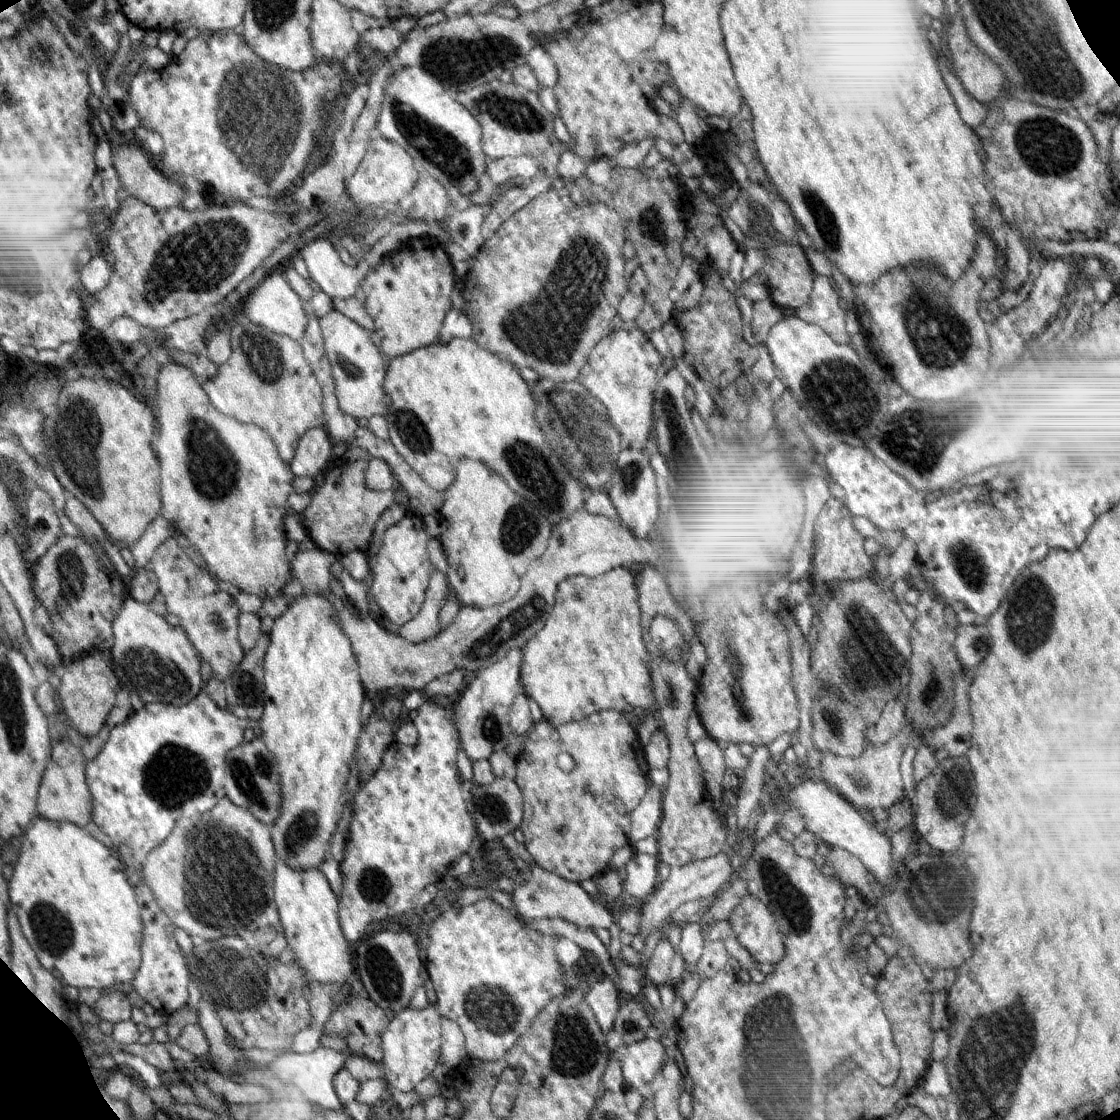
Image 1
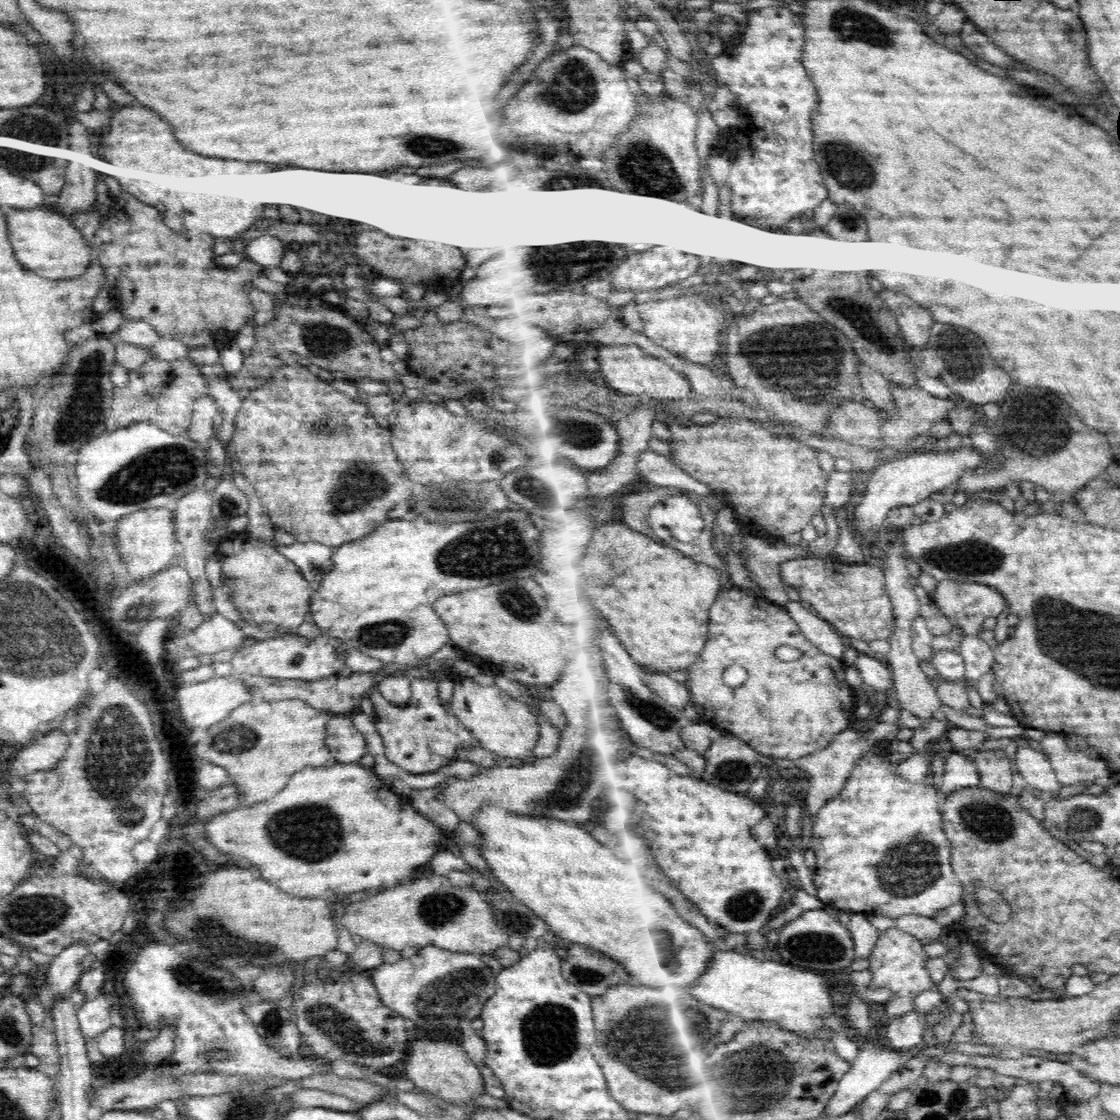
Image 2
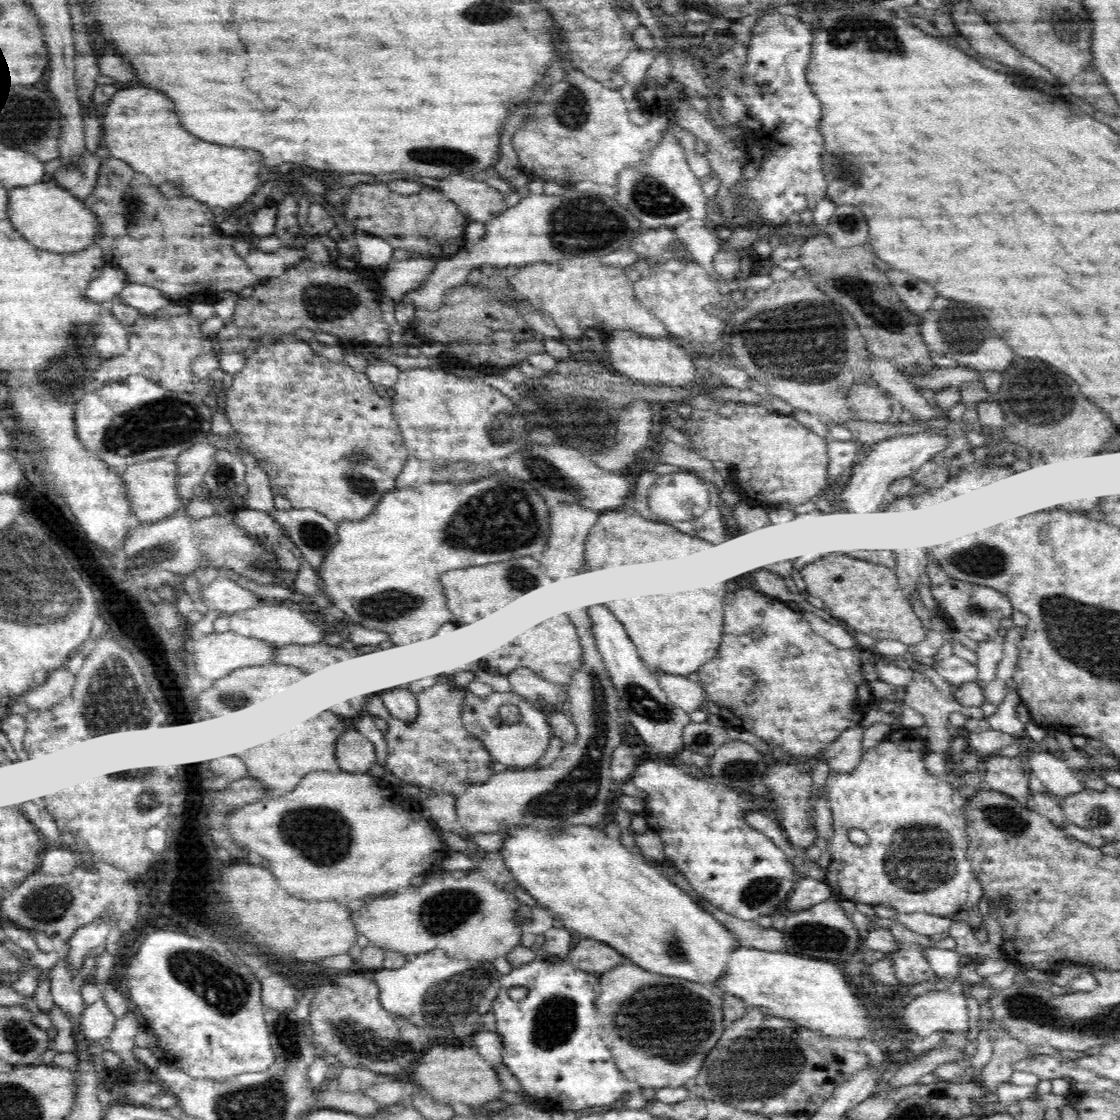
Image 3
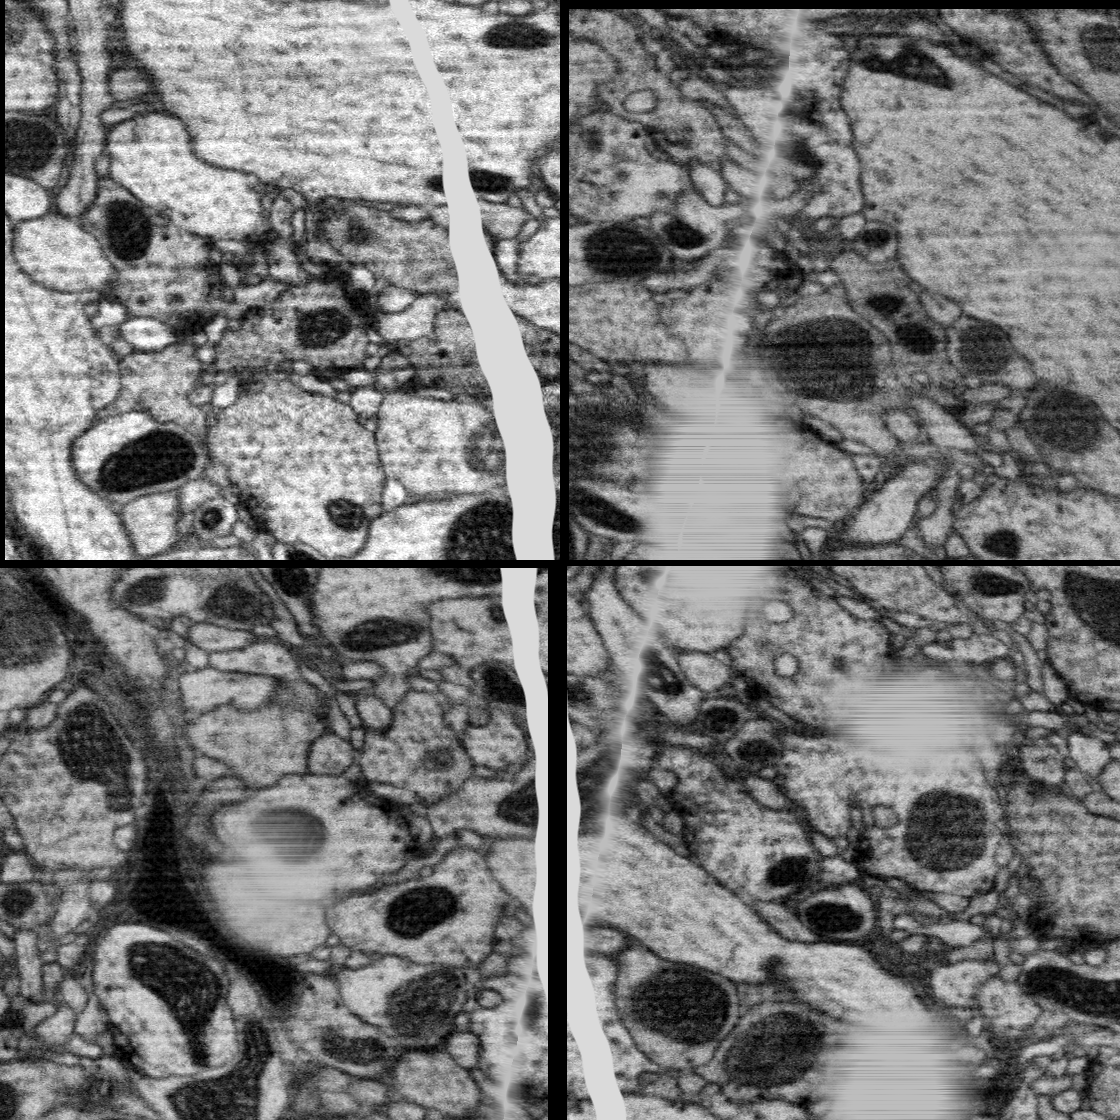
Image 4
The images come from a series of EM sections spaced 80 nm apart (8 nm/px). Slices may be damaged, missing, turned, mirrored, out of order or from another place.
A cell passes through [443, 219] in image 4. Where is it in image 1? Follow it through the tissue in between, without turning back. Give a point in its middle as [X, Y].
[823, 308]

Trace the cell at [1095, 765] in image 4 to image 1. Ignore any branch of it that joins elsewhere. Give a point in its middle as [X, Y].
[642, 1060]

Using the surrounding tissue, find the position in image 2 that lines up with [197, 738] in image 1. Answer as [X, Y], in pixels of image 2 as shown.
[528, 990]

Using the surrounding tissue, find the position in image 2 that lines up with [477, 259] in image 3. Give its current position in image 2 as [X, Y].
[479, 302]

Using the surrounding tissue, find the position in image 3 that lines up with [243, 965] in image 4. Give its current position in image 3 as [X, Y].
[277, 969]

